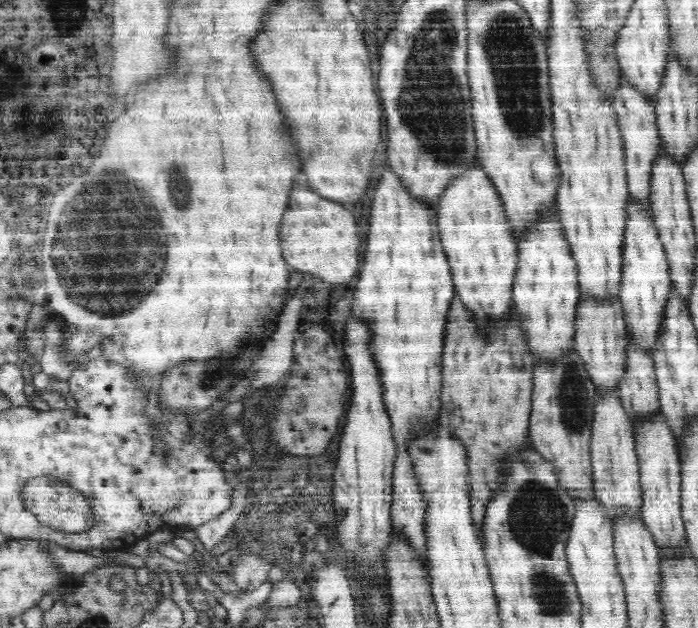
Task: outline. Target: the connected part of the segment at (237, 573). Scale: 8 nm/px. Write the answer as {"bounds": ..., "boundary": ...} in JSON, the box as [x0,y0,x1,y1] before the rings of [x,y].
{"bounds":[231,556,272,593],"boundary":[[[244,556],[242,560],[236,560],[236,567],[231,577],[241,592],[245,593],[264,584],[272,566],[271,560],[267,560],[267,558]]]}

